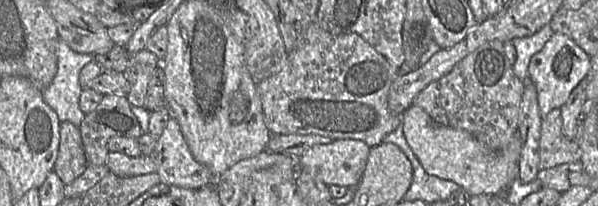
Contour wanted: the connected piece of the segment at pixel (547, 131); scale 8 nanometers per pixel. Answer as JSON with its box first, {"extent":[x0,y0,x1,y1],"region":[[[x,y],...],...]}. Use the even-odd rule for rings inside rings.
{"extent":[539,108,581,168],"region":[[[561,108],[551,110],[542,118],[539,140],[539,168],[552,168],[564,163],[572,163],[581,159],[580,146],[576,141],[568,140],[562,133]]]}

